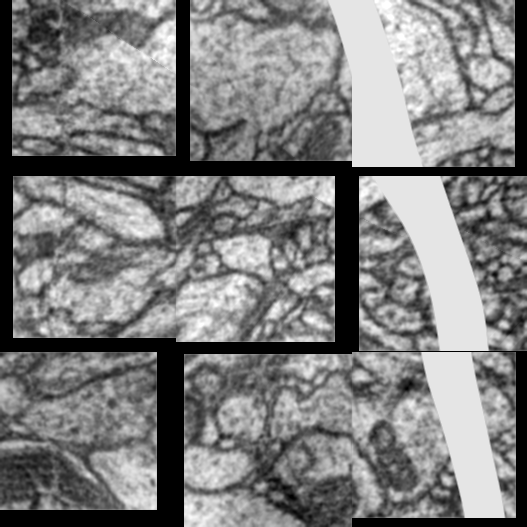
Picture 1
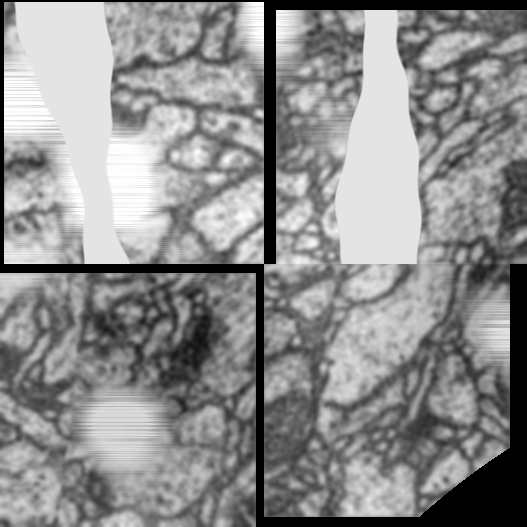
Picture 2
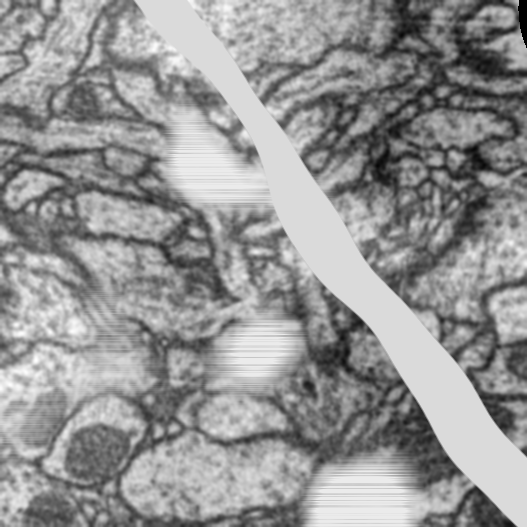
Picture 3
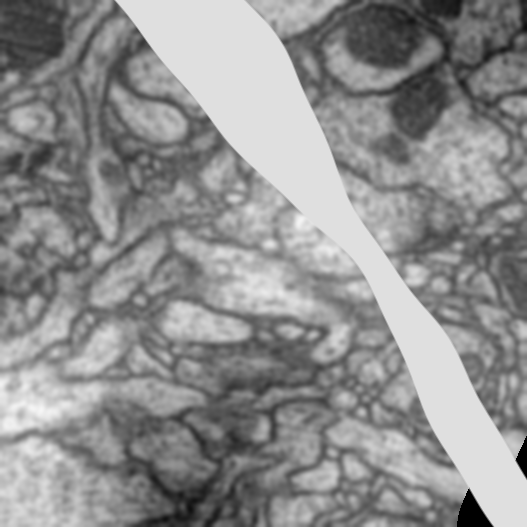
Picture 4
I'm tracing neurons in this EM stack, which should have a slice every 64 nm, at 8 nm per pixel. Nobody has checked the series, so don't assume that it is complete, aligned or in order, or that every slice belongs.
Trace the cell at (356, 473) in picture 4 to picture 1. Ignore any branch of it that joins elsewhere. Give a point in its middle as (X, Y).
(500, 100)

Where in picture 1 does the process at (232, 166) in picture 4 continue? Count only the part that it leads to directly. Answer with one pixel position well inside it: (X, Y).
(246, 414)

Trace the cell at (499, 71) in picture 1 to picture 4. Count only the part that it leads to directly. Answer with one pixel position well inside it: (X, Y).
(324, 476)

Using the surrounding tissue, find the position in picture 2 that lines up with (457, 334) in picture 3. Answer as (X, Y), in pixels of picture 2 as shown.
(237, 409)

